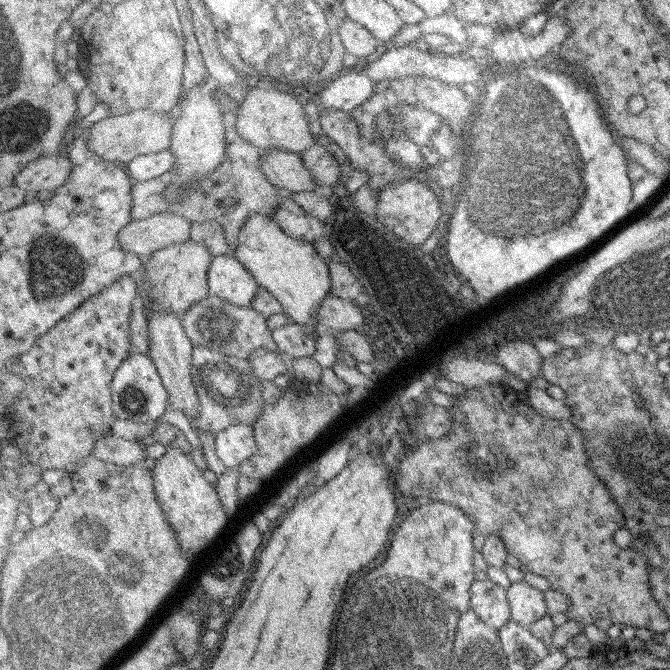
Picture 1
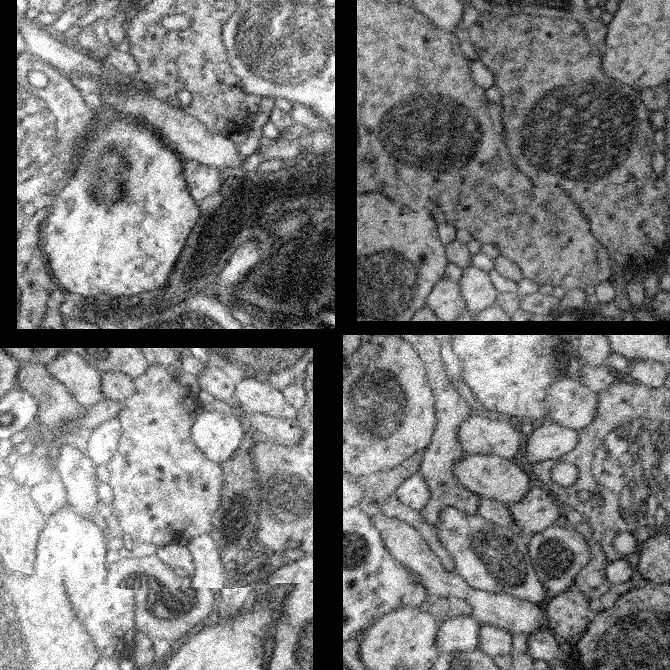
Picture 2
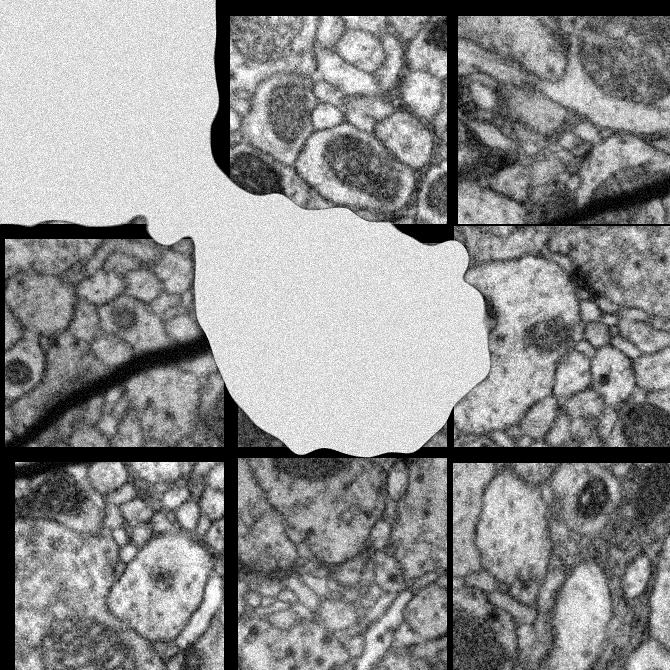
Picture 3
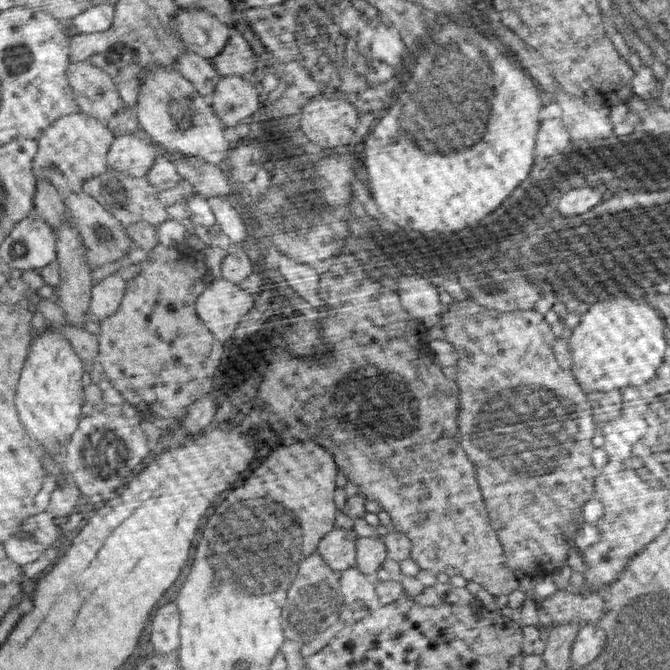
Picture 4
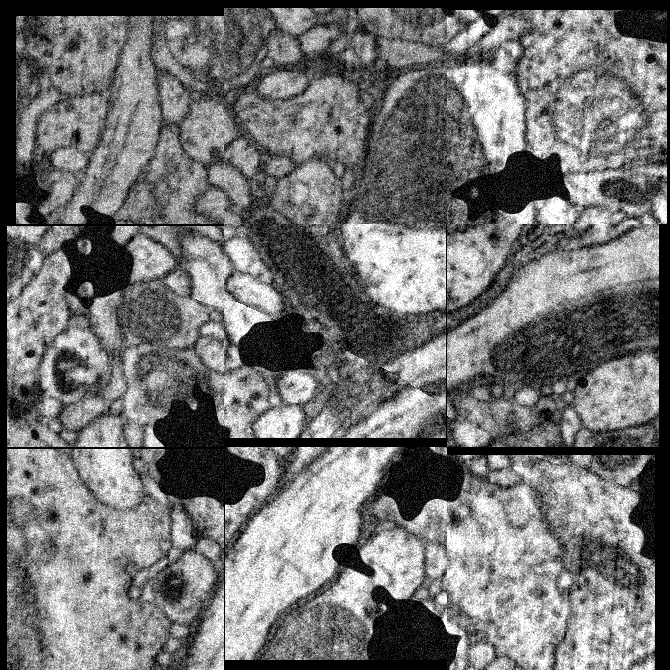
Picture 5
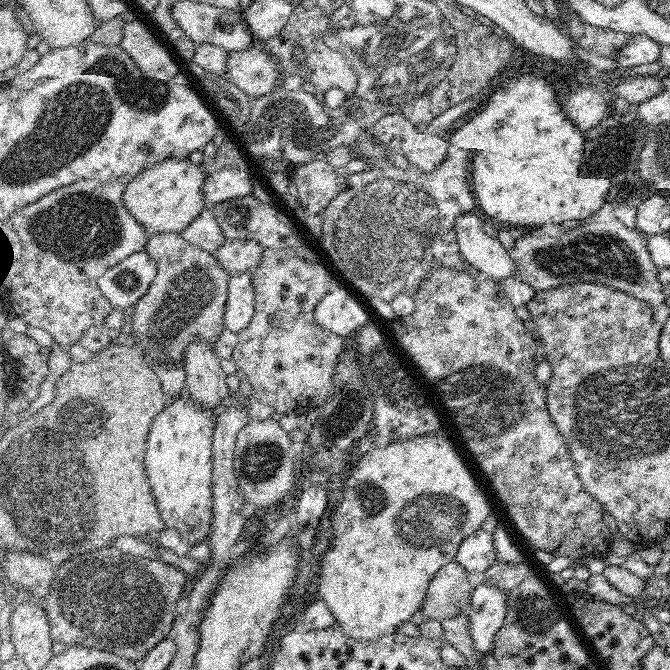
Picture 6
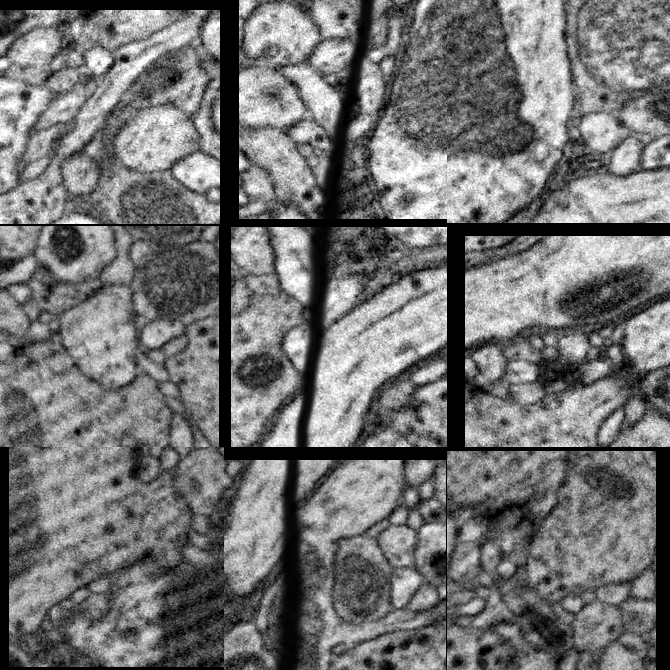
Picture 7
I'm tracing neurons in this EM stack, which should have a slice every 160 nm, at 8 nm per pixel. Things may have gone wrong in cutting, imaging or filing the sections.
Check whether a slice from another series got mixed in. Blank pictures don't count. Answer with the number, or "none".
none

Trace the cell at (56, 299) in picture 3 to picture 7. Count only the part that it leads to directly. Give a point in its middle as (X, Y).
(157, 137)

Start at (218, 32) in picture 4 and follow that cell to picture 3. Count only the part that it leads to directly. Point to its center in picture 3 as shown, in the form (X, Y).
(353, 81)

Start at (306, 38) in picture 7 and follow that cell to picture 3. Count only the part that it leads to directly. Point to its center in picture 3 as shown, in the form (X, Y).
(356, 47)

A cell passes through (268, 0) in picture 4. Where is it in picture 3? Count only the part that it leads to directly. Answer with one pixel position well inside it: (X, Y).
(423, 92)

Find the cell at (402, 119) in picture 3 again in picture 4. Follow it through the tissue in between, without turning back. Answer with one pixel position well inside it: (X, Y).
(236, 60)

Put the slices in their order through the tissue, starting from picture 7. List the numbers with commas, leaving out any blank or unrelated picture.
7, 5, 1, 4, 2, 6, 3

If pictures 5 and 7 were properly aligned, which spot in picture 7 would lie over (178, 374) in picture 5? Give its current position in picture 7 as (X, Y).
(188, 269)

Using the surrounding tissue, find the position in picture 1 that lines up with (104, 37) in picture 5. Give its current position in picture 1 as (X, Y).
(159, 44)

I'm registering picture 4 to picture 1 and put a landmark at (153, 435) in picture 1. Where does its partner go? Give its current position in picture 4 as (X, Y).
(30, 279)

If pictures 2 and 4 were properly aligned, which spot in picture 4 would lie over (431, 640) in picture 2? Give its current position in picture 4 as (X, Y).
(96, 166)

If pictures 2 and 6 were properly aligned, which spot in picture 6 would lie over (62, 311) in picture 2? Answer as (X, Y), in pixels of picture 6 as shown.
(472, 232)

